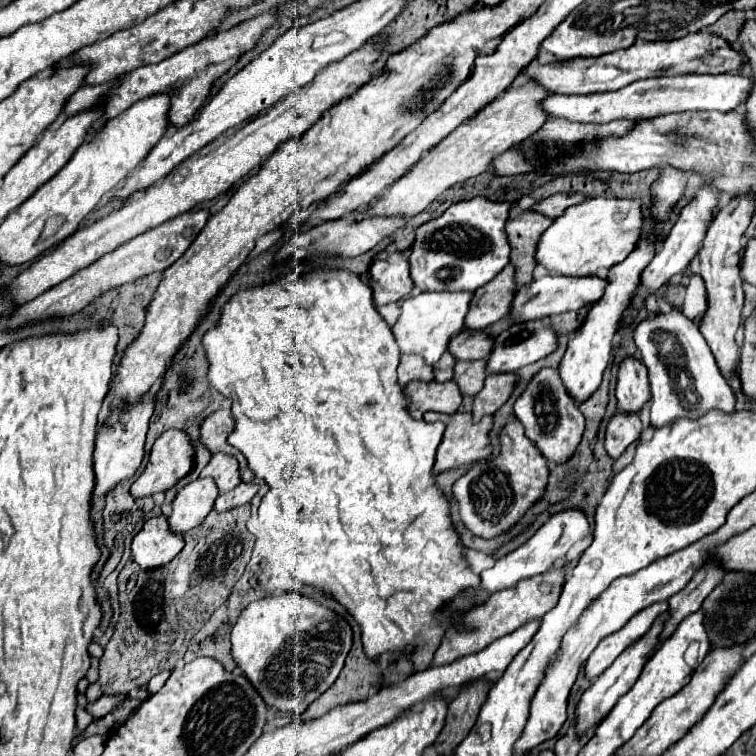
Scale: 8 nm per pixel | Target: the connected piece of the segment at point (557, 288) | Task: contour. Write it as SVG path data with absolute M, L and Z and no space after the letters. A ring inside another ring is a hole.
M544 275L538 281L532 281L530 285L518 287L512 305L510 305L510 319L514 323L526 323L526 321L538 321L556 313L566 313L580 309L584 305L590 305L598 301L604 293L606 279L600 277L558 277L558 275Z

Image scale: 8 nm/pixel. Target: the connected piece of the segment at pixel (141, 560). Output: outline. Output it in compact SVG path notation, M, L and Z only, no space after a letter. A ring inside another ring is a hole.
M152 517L132 539L132 561L136 561L142 569L156 569L170 563L182 547L182 535L170 533L166 517Z

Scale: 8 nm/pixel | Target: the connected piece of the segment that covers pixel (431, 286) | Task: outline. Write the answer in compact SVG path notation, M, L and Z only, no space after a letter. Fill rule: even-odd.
M474 197L458 201L440 217L422 223L410 247L410 275L420 291L476 291L492 281L506 265L510 245L504 223L510 203Z

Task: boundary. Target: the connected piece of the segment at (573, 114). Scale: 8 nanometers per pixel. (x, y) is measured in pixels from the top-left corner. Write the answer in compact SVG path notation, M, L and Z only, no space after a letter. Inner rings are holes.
M682 75L682 77L658 77L658 79L642 79L634 81L634 85L626 85L626 89L618 89L612 93L592 93L592 95L548 95L542 99L542 109L548 119L566 119L572 123L610 123L616 119L650 119L666 113L682 113L682 111L736 111L744 105L750 95L754 81L750 75Z

